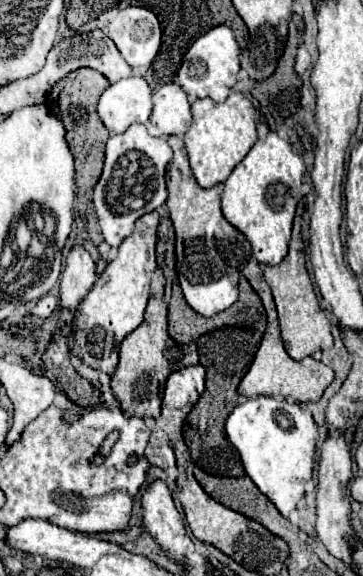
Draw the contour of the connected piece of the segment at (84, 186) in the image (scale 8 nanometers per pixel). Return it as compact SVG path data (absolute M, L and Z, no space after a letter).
M78 68L78 70L70 72L68 76L64 76L50 92L50 110L52 110L52 114L56 114L62 120L62 124L66 128L68 146L70 146L70 150L74 154L74 162L76 162L76 186L78 186L76 204L78 204L78 212L80 212L80 216L86 224L90 240L96 246L100 242L104 242L104 238L102 238L102 232L100 232L100 226L98 226L94 204L92 204L92 188L102 174L104 144L108 140L108 130L96 114L96 104L98 104L100 94L108 86L110 86L110 82L100 72L96 72L92 68Z

